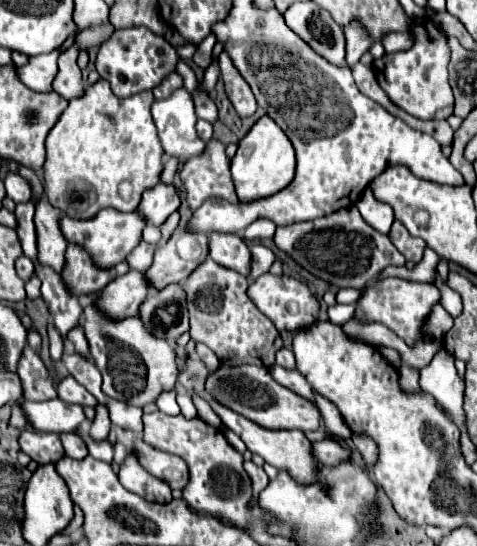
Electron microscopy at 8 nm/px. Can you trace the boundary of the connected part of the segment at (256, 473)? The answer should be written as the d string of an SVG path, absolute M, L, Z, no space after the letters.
M244 462L244 468L246 468L246 472L248 472L250 478L252 478L254 498L258 498L260 490L264 490L264 488L268 486L268 476L266 476L266 472L264 472L260 466L256 466L254 462Z

